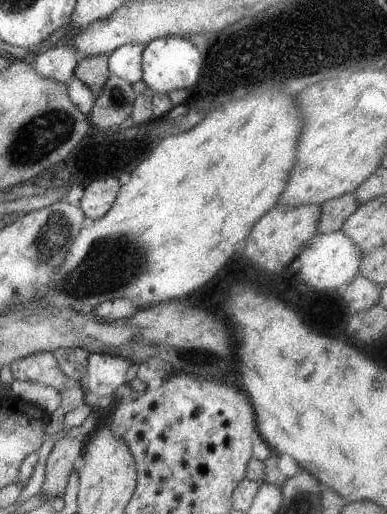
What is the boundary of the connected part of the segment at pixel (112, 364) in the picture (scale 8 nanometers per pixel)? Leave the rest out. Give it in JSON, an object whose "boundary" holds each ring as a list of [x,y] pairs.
{"boundary":[[[91,353],[87,373],[80,382],[86,394],[97,394],[97,401],[103,407],[116,399],[114,394],[122,384],[130,382],[129,370],[134,366],[124,357],[102,353]]]}

